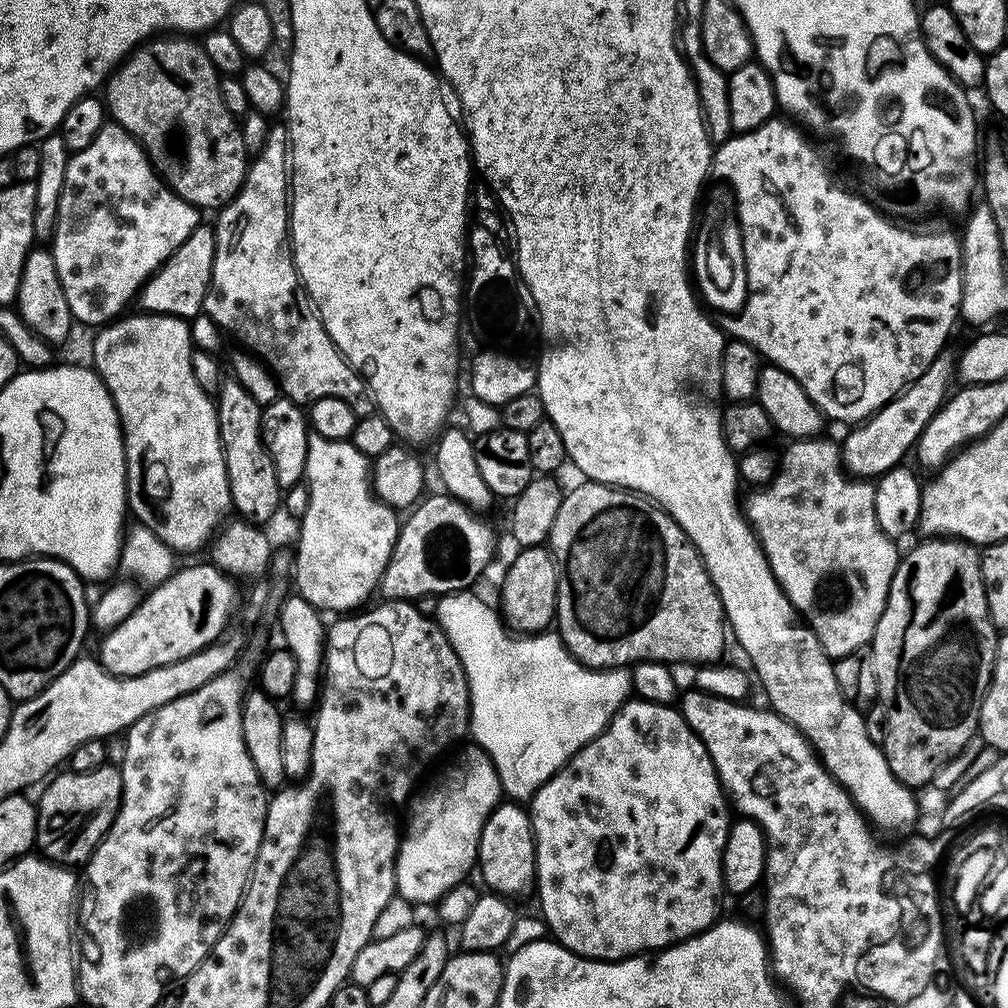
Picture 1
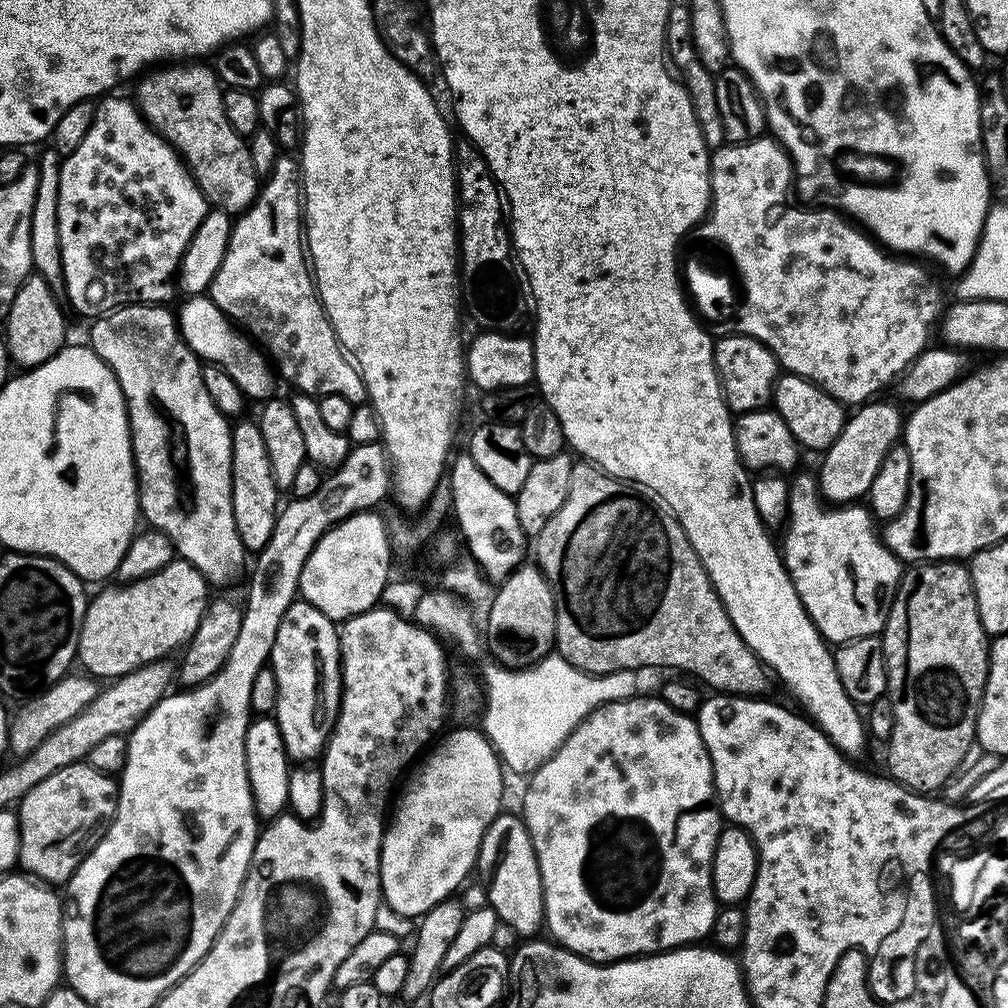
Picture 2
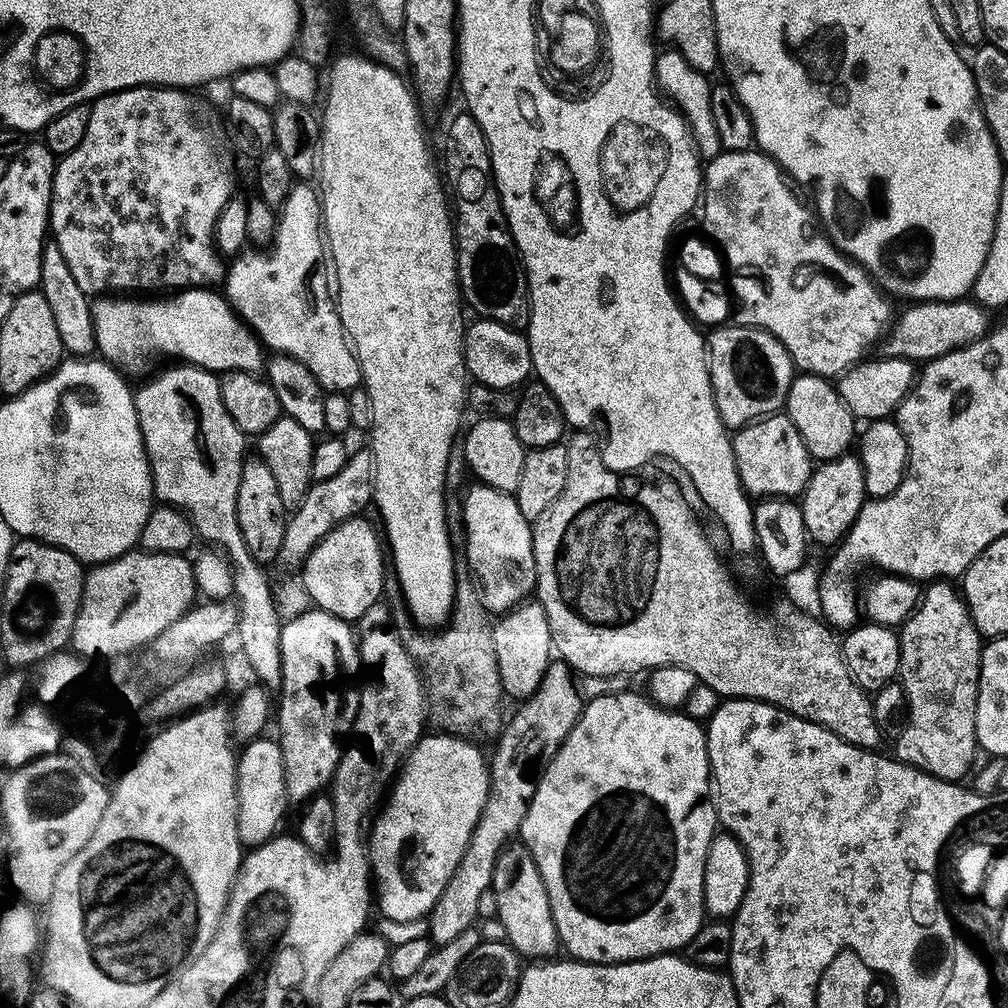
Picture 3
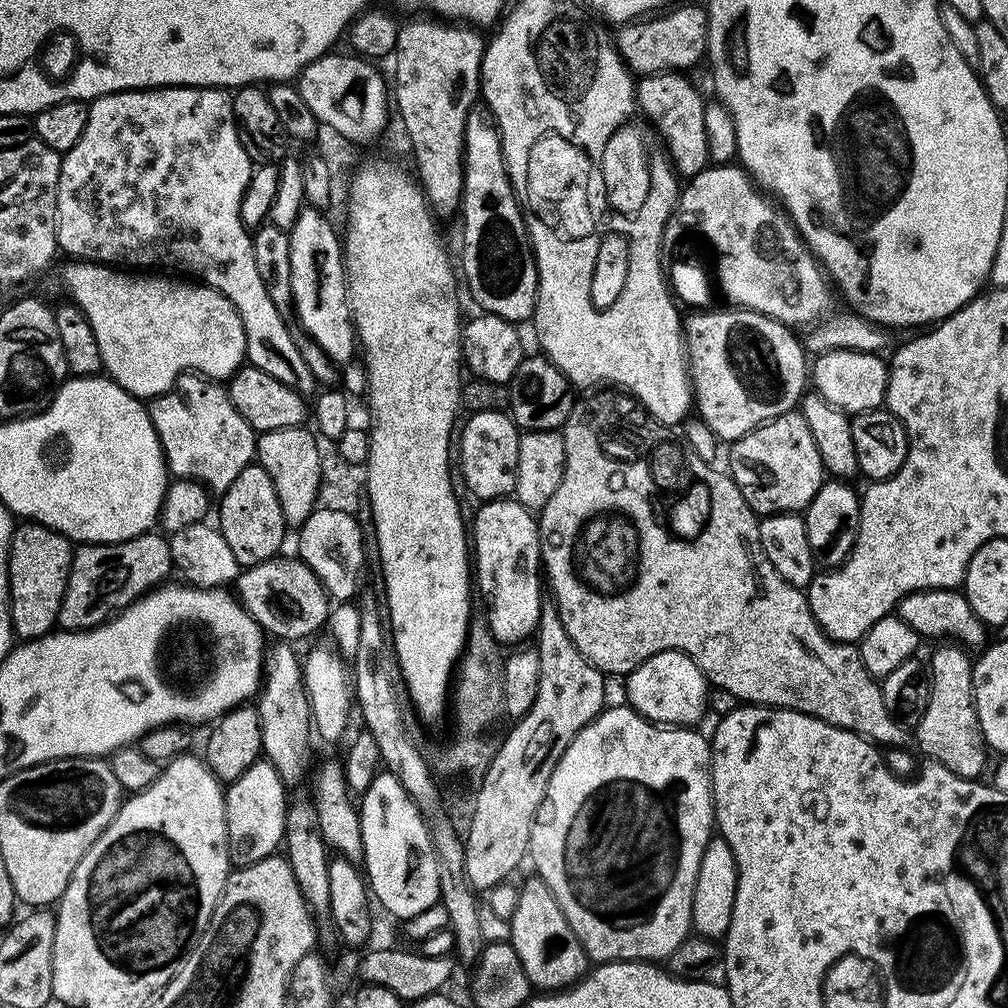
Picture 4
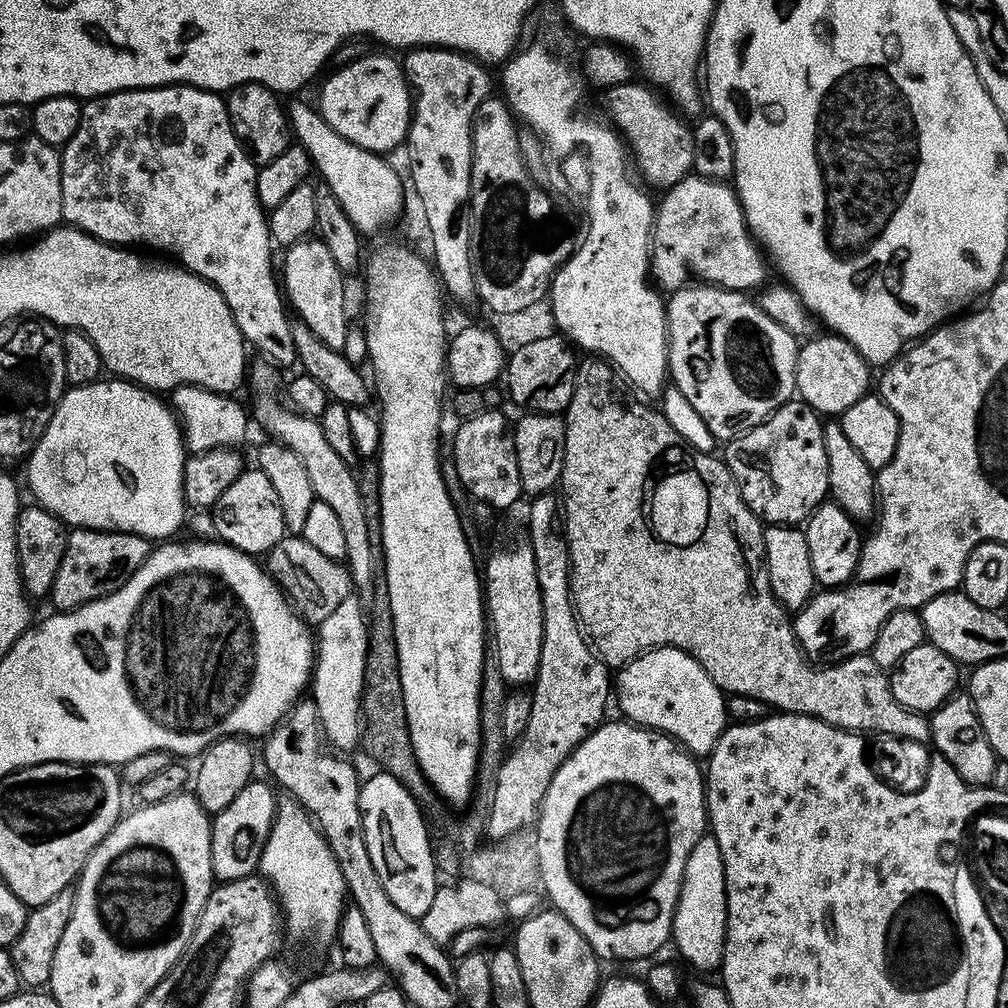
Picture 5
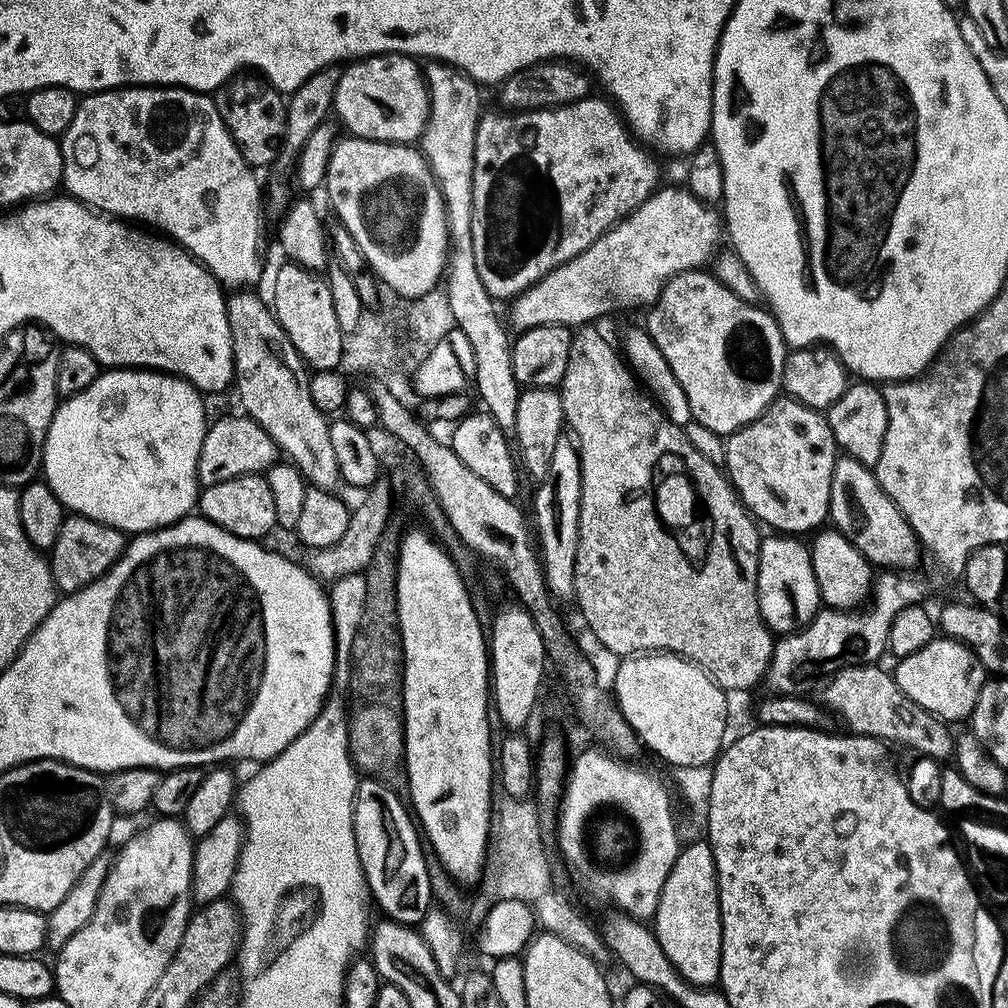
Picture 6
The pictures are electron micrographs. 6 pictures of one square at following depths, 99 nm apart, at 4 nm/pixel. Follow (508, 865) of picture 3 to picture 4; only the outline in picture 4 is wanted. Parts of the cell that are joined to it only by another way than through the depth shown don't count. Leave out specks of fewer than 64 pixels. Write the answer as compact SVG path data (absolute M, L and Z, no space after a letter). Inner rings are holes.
M539 878L531 879L524 885L519 885L517 905L510 921L510 942L522 962L522 970L526 970L526 978L530 978L533 989L544 994L559 992L581 980L589 971L590 961L574 930L570 930L570 922L566 922L566 914L562 914L546 882Z

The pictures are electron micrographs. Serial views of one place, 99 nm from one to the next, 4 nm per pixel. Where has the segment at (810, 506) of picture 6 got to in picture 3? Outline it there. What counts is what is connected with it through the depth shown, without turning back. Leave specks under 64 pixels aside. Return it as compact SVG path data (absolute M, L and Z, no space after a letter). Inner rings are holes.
M773 414L745 423L735 429L732 436L732 449L740 483L744 485L749 497L796 498L808 487L808 479L814 471L814 461L812 455L806 450L806 442L802 442L802 434L798 434L798 426L790 422L788 415Z

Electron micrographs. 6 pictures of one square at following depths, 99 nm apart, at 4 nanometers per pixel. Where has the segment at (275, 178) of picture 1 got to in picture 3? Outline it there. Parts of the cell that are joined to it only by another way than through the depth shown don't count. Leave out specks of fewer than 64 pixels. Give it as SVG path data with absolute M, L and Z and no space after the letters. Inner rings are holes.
M293 183L278 209L271 240L269 252L244 250L233 259L237 259L233 264L227 265L228 303L267 347L269 344L275 353L293 356L302 362L302 366L314 374L325 393L346 394L351 388L361 387L360 363L344 332L330 287L320 198L311 183Z

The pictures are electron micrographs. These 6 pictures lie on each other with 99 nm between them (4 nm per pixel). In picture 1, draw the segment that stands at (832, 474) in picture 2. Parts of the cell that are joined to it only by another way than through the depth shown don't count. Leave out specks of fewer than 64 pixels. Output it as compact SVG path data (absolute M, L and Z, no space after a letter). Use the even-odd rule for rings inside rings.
M921 378L912 381L903 392L899 392L890 403L884 404L873 416L860 421L851 429L852 432L845 440L842 440L842 464L853 477L879 478L884 473L897 467L904 455L911 453L916 447L916 440L926 430L926 426L934 418L934 414L940 411L945 399L946 391L940 384L927 384L927 379Z

